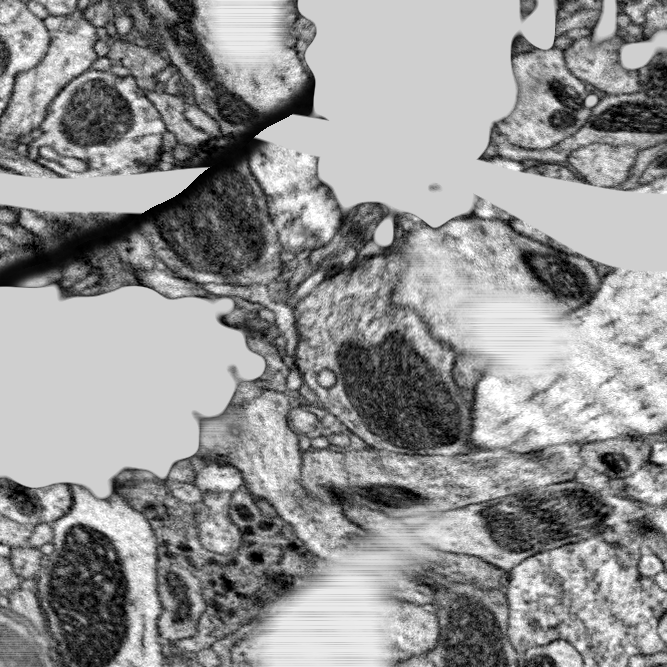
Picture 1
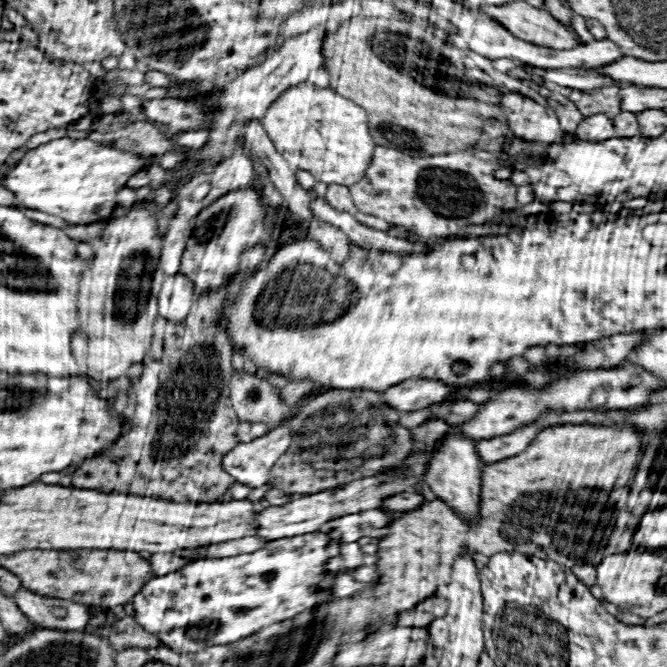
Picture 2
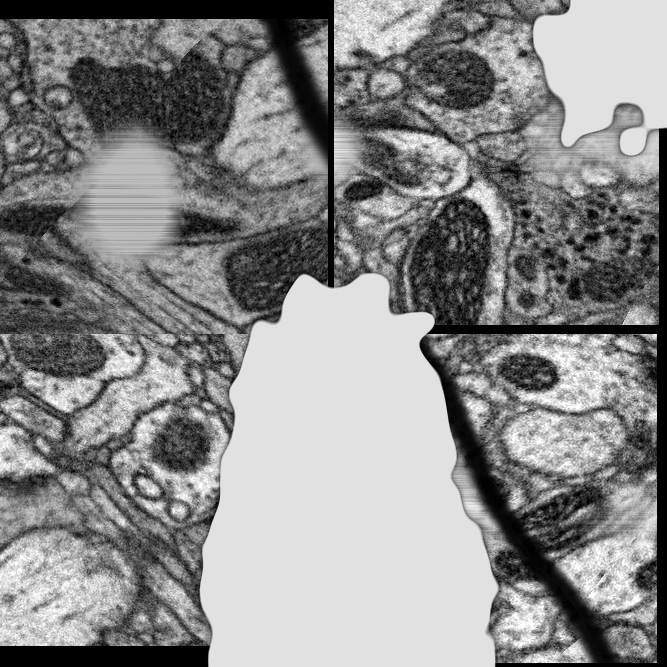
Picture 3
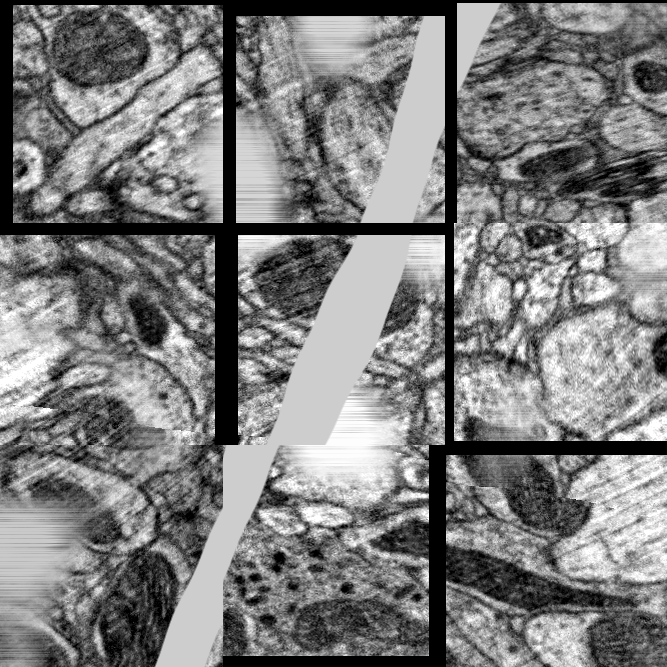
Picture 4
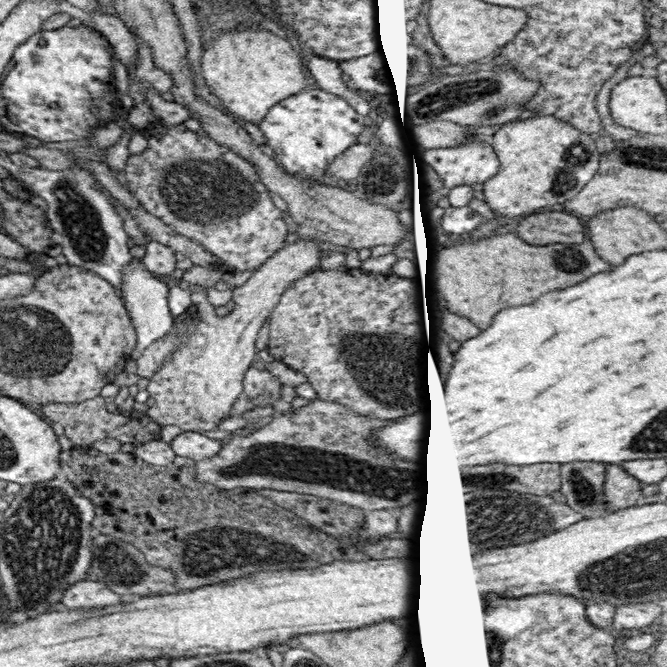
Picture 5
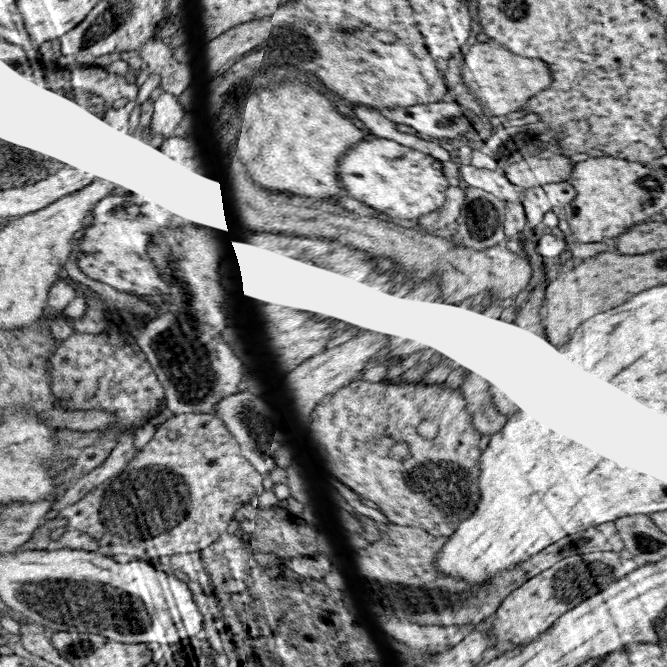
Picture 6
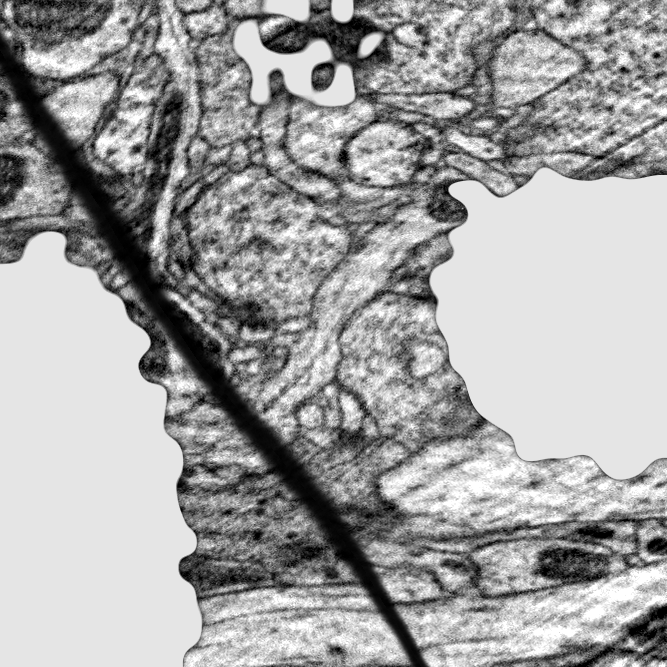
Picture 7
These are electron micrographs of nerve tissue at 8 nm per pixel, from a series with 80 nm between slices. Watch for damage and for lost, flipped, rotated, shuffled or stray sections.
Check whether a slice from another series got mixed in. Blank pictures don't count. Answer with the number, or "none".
2

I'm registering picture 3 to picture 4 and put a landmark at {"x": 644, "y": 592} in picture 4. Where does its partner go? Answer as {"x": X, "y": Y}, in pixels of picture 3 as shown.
{"x": 296, "y": 201}

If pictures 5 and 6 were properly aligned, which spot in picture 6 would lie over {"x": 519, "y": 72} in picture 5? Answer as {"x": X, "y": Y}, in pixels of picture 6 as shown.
{"x": 569, "y": 115}

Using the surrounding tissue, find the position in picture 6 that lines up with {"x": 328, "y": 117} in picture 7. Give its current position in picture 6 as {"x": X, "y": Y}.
{"x": 289, "y": 142}

